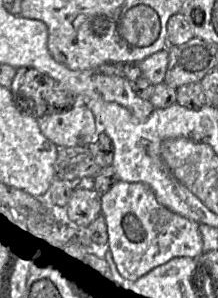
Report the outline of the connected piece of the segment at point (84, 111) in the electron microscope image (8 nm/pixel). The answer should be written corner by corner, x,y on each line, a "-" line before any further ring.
82,102
66,112
40,118
39,126
58,148
88,147
99,132
93,112

